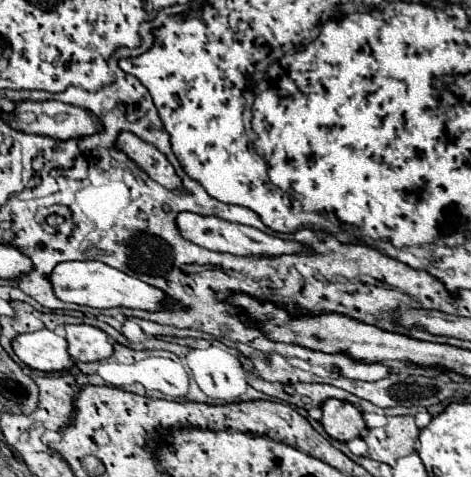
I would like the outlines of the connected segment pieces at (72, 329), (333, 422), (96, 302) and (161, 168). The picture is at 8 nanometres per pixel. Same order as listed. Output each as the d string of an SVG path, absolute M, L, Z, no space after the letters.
M65 325L65 339L69 343L67 351L75 361L91 363L111 357L113 343L107 333L91 325Z
M327 399L321 405L323 411L323 429L327 431L329 437L347 443L355 437L361 437L365 433L365 421L361 411L347 403L347 401L339 401L339 399Z
M69 261L59 263L51 273L51 283L55 295L61 301L87 305L95 309L111 309L111 307L129 307L129 309L143 309L143 311L161 311L165 305L167 295L157 287L151 287L123 271L117 271L99 261Z
M123 131L117 139L117 147L127 153L129 159L133 159L153 181L163 185L165 189L181 189L183 183L179 175L175 173L173 165L167 161L167 157L153 145L141 141L129 131Z

